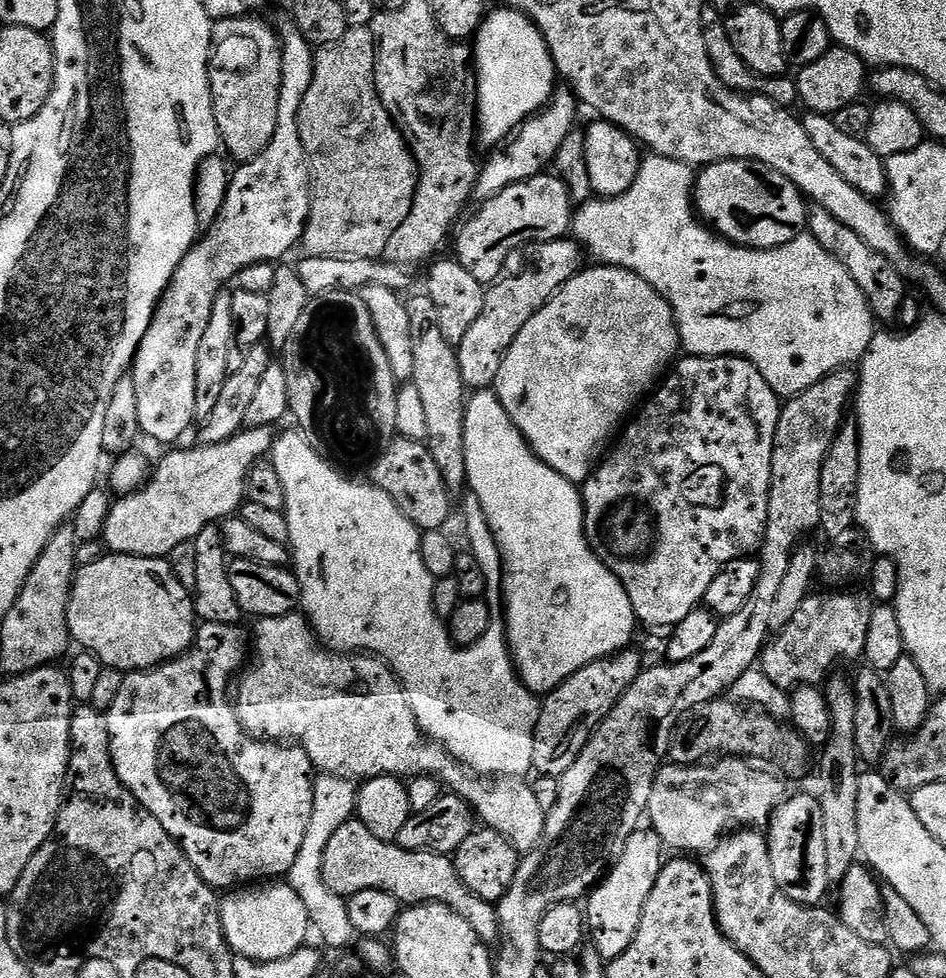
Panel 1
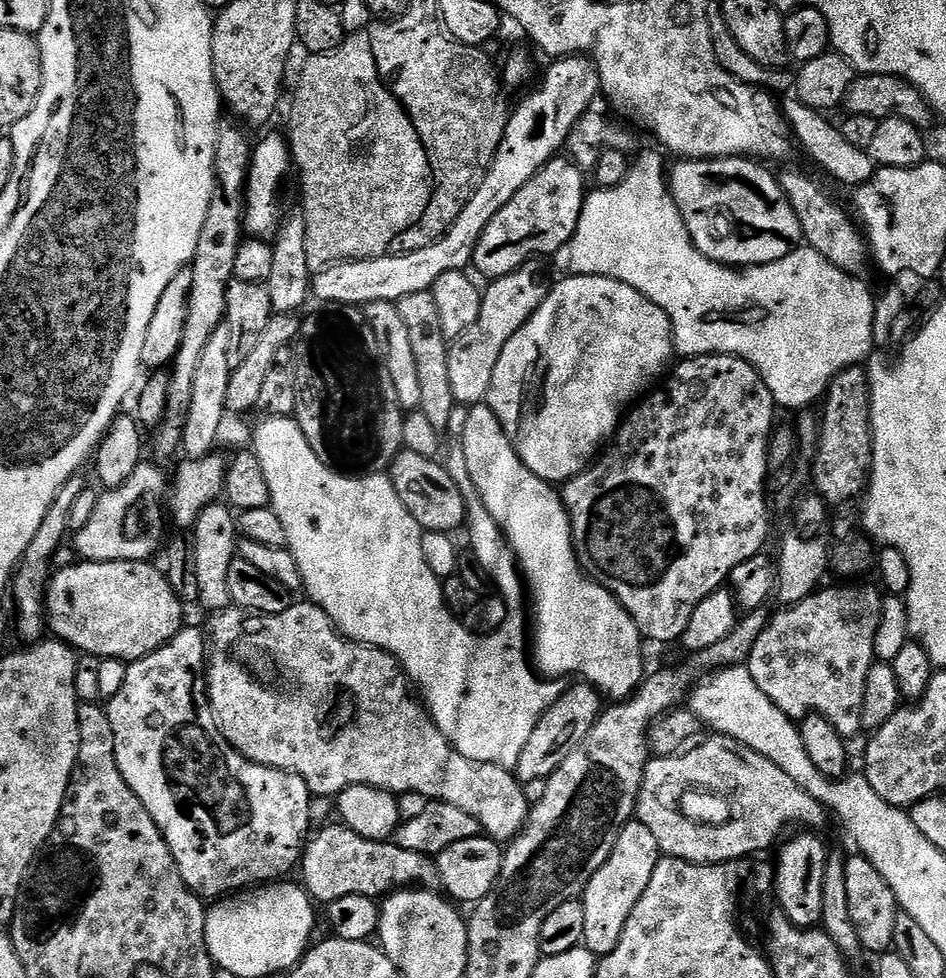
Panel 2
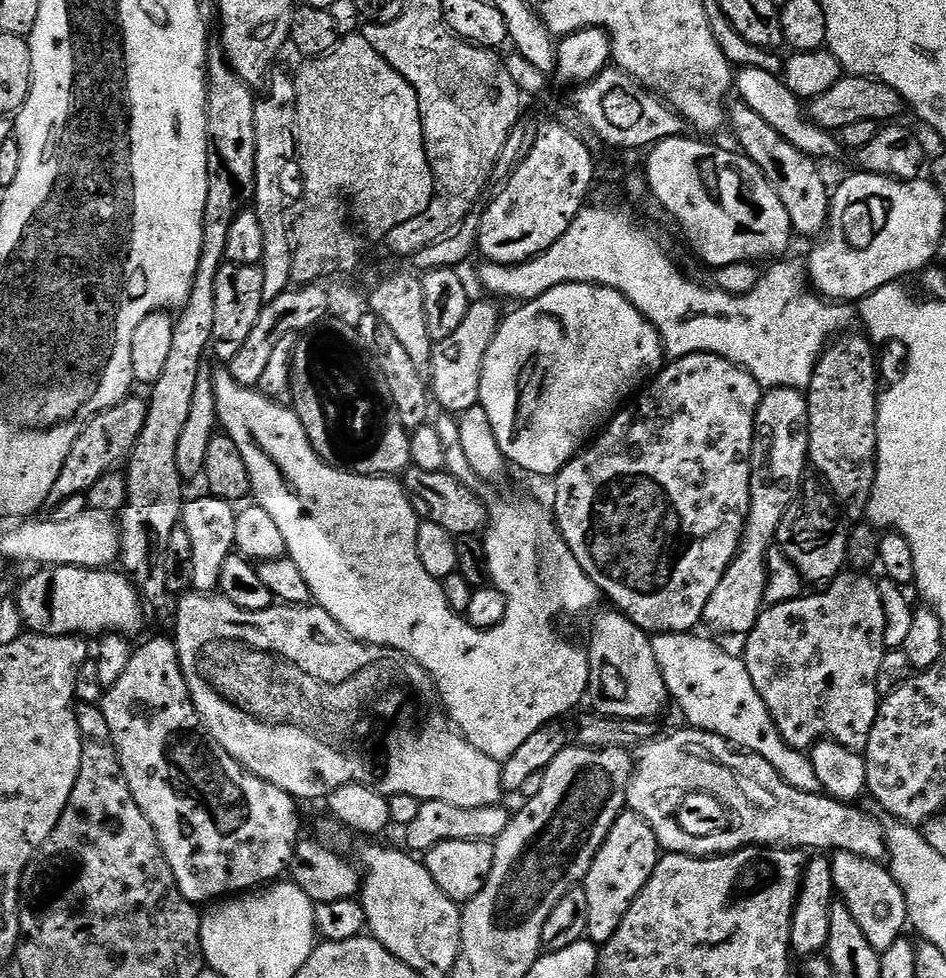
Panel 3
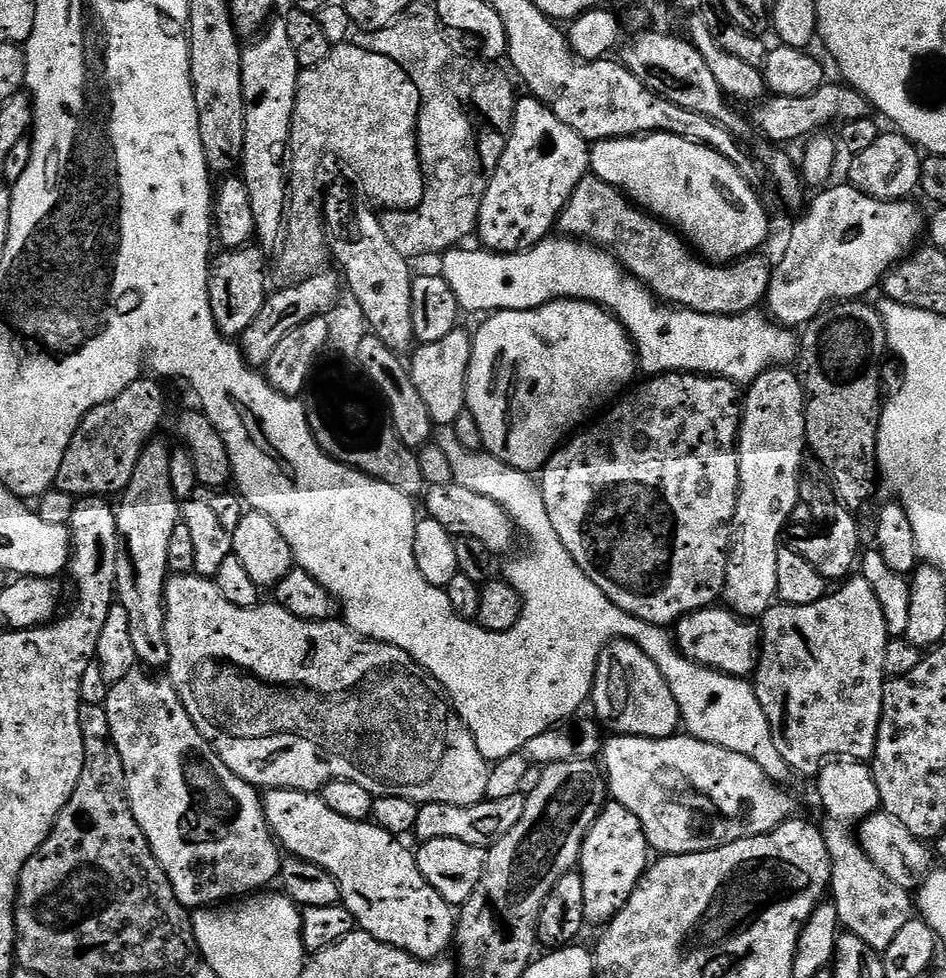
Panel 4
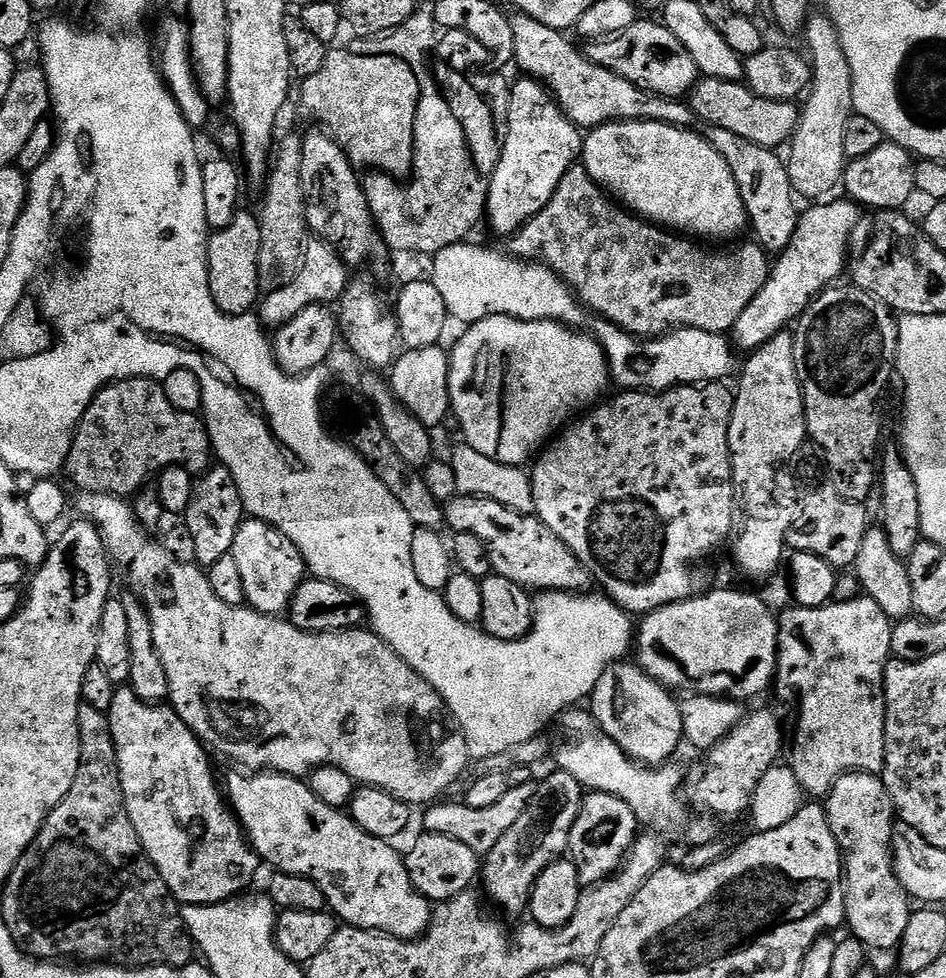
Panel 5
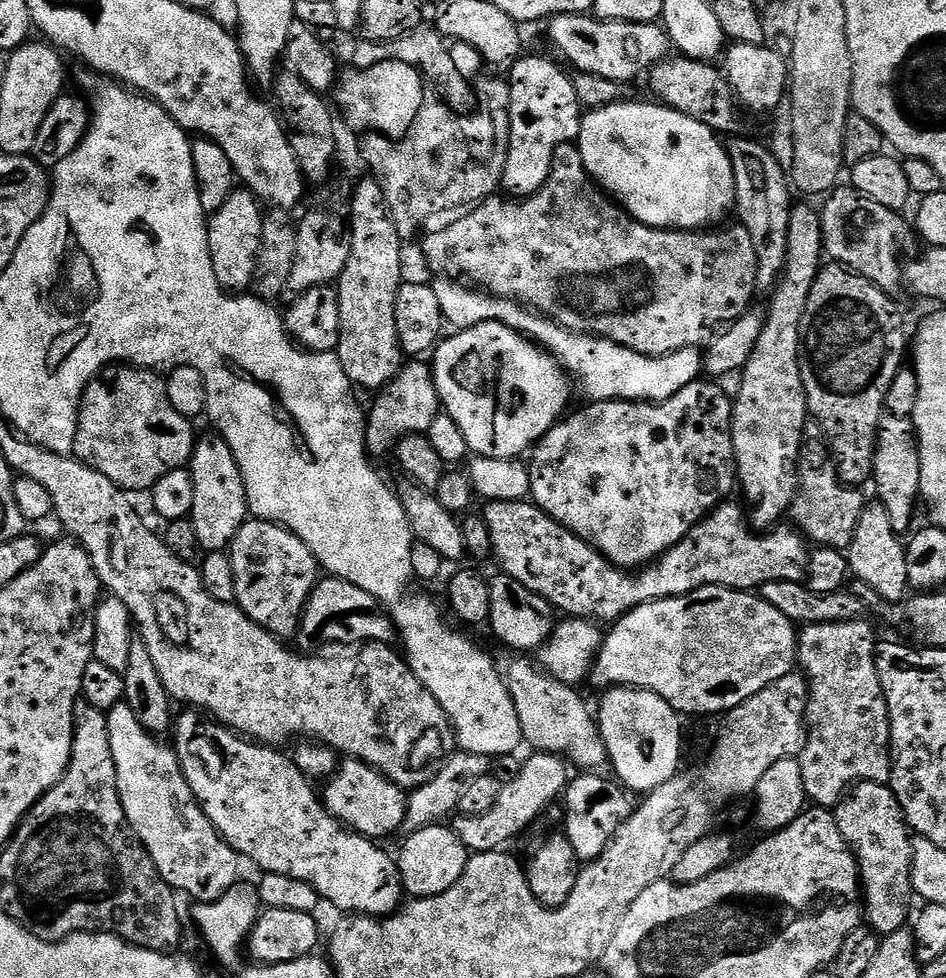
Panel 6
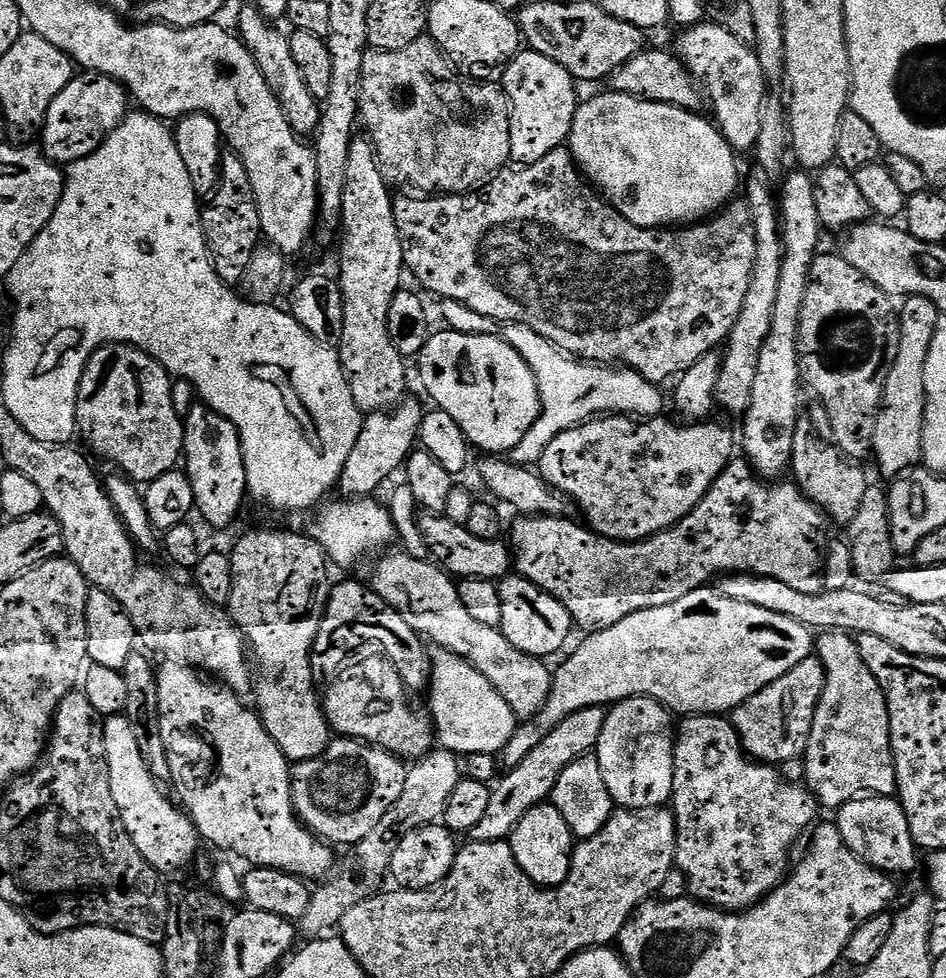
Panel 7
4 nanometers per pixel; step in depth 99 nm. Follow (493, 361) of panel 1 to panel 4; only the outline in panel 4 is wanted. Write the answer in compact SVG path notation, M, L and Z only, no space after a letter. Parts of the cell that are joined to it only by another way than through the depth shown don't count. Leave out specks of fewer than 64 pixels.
M456 327L446 338L438 342L420 344L411 353L410 371L412 381L432 415L433 425L455 425L456 419L466 410L466 382L472 353L472 336L463 332L463 327Z

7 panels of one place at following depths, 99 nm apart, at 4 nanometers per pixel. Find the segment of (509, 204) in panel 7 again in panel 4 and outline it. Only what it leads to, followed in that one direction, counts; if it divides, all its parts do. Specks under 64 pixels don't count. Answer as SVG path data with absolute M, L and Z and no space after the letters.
M587 175L578 182L570 202L562 210L558 228L565 237L579 238L587 243L611 252L619 260L624 271L641 280L663 303L678 308L689 308L711 316L737 316L743 312L759 309L765 303L772 277L773 265L768 264L764 254L745 256L743 260L725 266L701 258L669 225L653 218L633 204L623 192L602 182L594 175Z

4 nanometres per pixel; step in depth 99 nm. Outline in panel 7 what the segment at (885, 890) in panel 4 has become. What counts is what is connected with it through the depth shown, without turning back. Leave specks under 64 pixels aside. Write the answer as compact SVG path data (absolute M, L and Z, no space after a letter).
M865 794L835 809L834 816L835 826L842 834L846 846L862 863L896 878L900 878L903 872L915 870L918 849L899 799Z

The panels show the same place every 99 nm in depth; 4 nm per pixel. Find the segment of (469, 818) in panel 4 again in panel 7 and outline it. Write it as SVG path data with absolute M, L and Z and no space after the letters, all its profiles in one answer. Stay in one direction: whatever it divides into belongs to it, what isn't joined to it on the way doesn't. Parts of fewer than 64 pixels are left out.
M587 708L570 714L570 718L554 726L552 733L542 738L542 742L538 742L538 746L534 746L534 750L530 750L530 754L526 754L516 768L503 773L502 779L492 788L490 807L486 809L482 822L478 822L470 833L471 839L478 842L507 841L518 822L522 822L534 806L545 803L551 797L562 770L566 770L570 762L589 755L595 749L598 738L602 738L607 717L604 708Z

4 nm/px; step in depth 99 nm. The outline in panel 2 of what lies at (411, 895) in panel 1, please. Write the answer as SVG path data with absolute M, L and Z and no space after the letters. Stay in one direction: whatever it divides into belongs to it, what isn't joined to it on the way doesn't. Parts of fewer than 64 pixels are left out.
M339 822L326 825L314 836L304 845L298 873L300 872L299 879L304 891L317 905L326 906L350 894L383 898L397 890L408 890L413 886L432 890L439 885L440 875L436 869L436 861L426 854L402 850L395 842L362 838L362 834L354 834L354 830Z

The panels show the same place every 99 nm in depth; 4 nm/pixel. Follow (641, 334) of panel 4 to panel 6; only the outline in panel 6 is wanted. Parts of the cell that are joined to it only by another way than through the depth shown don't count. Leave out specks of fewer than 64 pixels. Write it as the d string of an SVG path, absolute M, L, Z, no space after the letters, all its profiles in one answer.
M447 278L432 284L438 294L438 306L453 329L473 328L482 322L498 322L513 328L521 336L540 345L560 362L560 367L580 383L580 388L589 401L639 400L649 404L660 404L666 398L674 398L678 390L697 383L702 376L702 352L698 348L678 350L665 356L643 356L621 344L603 340L600 336L584 336L581 332L570 332L553 323L546 316L531 311L515 300L503 300L483 290Z

